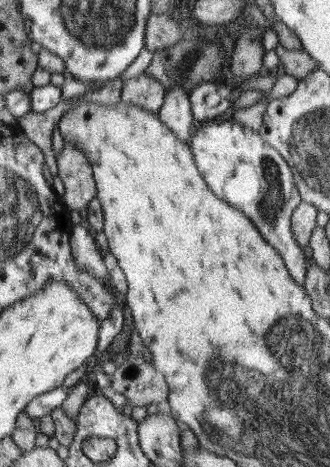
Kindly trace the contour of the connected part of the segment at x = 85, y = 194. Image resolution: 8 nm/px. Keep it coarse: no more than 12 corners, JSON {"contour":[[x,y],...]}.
{"contour":[[64,144],[56,156],[64,204],[80,211],[97,197],[92,164]]}

